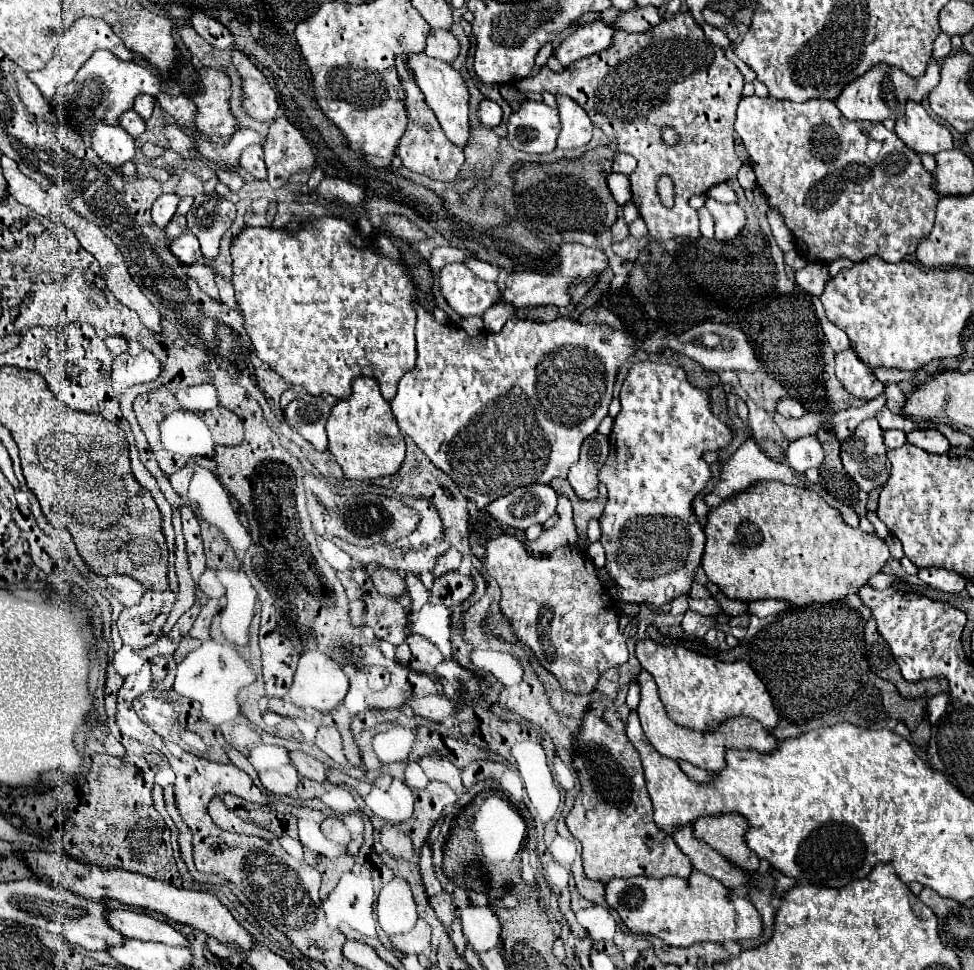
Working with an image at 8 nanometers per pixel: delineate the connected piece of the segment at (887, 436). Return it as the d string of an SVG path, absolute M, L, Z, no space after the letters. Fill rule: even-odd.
M886 430L884 432L884 444L888 448L898 448L906 442L906 434L902 430Z

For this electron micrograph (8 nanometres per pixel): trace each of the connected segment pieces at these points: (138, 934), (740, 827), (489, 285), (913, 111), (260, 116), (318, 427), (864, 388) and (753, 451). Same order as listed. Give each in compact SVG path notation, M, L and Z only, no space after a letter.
M110 910L108 922L126 938L136 938L142 942L162 942L164 946L190 948L190 940L184 934L174 930L170 924L146 914L136 914L130 910Z
M716 814L702 816L694 822L696 838L710 844L714 850L724 854L738 868L746 868L748 872L756 872L758 856L746 846L744 832L748 830L748 820L742 814Z
M466 264L444 266L440 272L440 290L462 318L482 316L490 306L500 302L498 284L478 278Z
M910 100L906 102L906 114L896 120L898 138L918 154L938 154L942 150L952 150L950 130L936 122L922 104Z
M236 48L232 50L232 62L242 76L246 112L256 120L272 120L278 110L278 100L266 76L252 64L252 60L244 52Z
M302 394L288 404L284 410L286 422L302 434L316 450L324 452L328 448L326 422L330 418L330 406L320 396Z
M852 348L836 354L836 376L854 398L874 400L884 390L884 384L868 374L868 368L858 360Z
M748 438L748 440L736 450L736 454L734 454L730 460L724 462L722 474L720 474L720 482L716 484L716 488L714 488L710 494L706 494L704 500L706 500L708 506L716 508L716 506L720 506L726 498L732 498L732 496L736 496L736 494L740 494L740 492L746 492L746 490L750 490L752 486L756 486L758 482L782 482L782 484L802 486L802 480L800 480L798 472L790 470L790 466L788 466L786 462L776 462L776 460L768 458L768 456L758 448L756 440L754 440L754 438Z

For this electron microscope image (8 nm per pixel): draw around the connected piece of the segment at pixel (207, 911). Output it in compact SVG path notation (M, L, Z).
M24 852L30 868L42 876L42 878L50 878L54 882L58 882L58 886L80 894L84 898L96 900L100 902L102 898L114 898L120 900L122 904L128 906L140 906L146 910L154 910L160 912L164 916L168 916L170 920L182 922L182 924L190 924L202 932L206 932L208 936L214 936L216 940L236 946L236 950L248 950L252 946L252 936L234 920L234 916L230 914L230 910L226 906L222 906L222 902L206 892L192 892L192 890L178 890L172 884L148 878L148 876L140 876L134 872L126 872L124 868L108 868L102 870L98 866L88 866L88 864L78 864L74 860L70 860L66 854L48 854L48 852Z

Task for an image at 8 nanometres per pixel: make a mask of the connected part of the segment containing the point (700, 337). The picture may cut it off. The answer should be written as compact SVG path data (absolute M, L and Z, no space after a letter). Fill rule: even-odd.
M416 306L416 312L418 360L414 370L400 380L398 392L392 400L392 410L400 432L410 436L416 446L428 454L430 462L454 480L462 496L474 502L480 510L520 486L536 482L548 484L552 478L566 478L568 468L578 460L584 438L596 432L600 420L608 416L608 404L612 402L612 388L620 366L636 352L658 354L674 350L710 372L754 372L760 366L750 342L740 330L714 322L694 326L692 332L680 336L656 330L650 338L638 340L630 332L606 324L580 324L570 318L556 318L552 322L508 320L498 334L482 332L472 338L462 328L438 324L432 312L422 306Z

